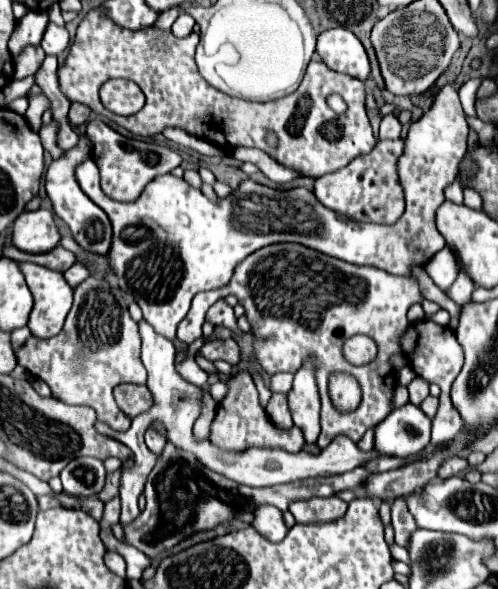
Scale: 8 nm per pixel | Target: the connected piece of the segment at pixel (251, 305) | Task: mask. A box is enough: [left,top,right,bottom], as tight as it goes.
[176,244,424,448]

